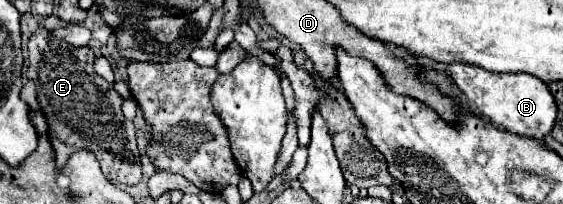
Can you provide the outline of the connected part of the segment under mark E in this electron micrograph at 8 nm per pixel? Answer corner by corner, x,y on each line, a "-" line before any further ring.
40,27
28,41
30,65
26,77
36,83
38,103
48,121
48,135
56,155
56,167
62,169
76,151
92,151
100,161
102,173
112,183
136,185
142,179
136,129
122,113
124,99
114,91
114,83
104,81
92,67
90,47
72,47
64,39
52,39
52,31

